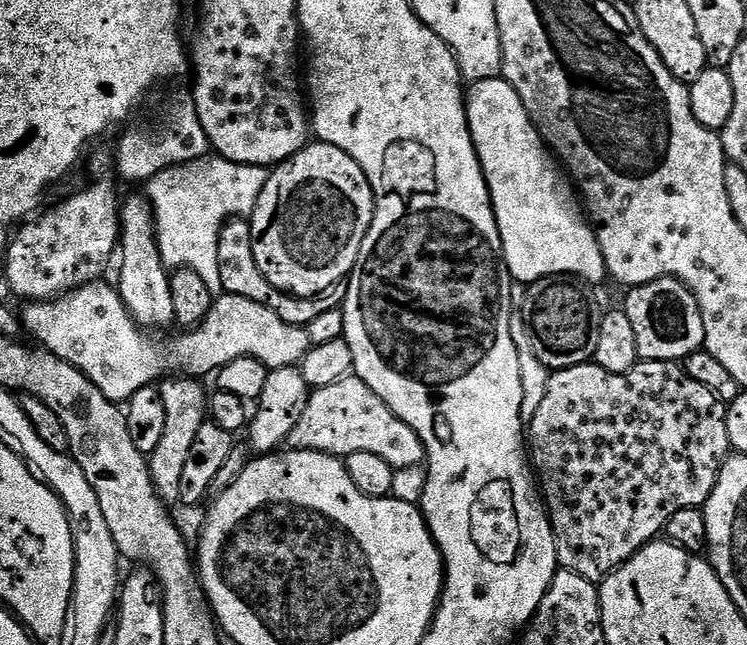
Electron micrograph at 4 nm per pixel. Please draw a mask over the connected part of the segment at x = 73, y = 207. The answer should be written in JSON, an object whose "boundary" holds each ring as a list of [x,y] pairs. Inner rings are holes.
{"boundary":[[[111,151],[95,152],[87,157],[86,165],[96,181],[69,200],[54,205],[49,212],[41,211],[35,217],[36,224],[25,223],[11,237],[4,276],[9,290],[23,302],[57,300],[76,288],[95,284],[117,255],[122,196],[116,193],[118,176],[114,171],[114,156]]]}

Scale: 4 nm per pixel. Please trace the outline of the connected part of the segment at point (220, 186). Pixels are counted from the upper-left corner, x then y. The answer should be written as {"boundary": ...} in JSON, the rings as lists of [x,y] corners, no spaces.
{"boundary":[[[209,154],[204,159],[164,169],[147,181],[146,198],[156,215],[156,241],[164,267],[169,270],[193,268],[212,293],[223,293],[222,274],[218,274],[220,232],[233,218],[251,217],[268,174],[268,168],[235,164],[222,156]]]}

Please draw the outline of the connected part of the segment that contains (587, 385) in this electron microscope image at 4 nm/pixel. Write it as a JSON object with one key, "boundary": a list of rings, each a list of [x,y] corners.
{"boundary":[[[645,360],[637,362],[629,372],[610,374],[610,370],[602,370],[602,366],[589,362],[569,368],[557,368],[549,375],[546,398],[542,398],[538,414],[534,414],[531,424],[527,425],[526,444],[530,449],[530,463],[542,493],[544,507],[548,510],[548,520],[552,523],[557,565],[563,571],[582,574],[582,578],[586,578],[591,584],[599,585],[635,552],[641,552],[647,544],[653,543],[663,533],[666,522],[670,522],[672,515],[678,514],[678,510],[703,508],[718,482],[718,474],[725,460],[730,455],[728,410],[715,394],[706,390],[706,386],[694,382],[694,378],[690,378],[690,374],[686,374],[679,363],[670,360]]]}

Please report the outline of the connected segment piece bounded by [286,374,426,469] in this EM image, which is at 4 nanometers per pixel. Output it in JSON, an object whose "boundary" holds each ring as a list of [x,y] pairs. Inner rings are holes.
{"boundary":[[[355,374],[334,382],[334,386],[317,388],[309,395],[306,410],[302,410],[302,418],[298,418],[294,430],[290,430],[286,444],[297,452],[325,452],[341,458],[366,450],[386,458],[394,469],[419,468],[426,460],[418,434],[395,416],[390,406]]]}

